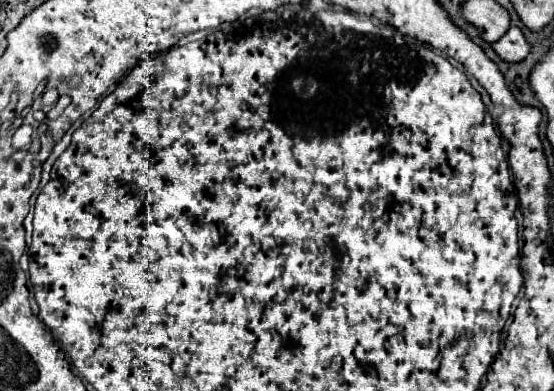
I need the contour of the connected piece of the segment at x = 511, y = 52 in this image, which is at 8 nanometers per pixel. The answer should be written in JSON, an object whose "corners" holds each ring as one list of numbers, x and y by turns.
{"corners":[[519,27,509,29,509,31,507,31,497,43,493,43,491,47,495,49,495,53,497,53,501,59,505,59,505,61,509,61,509,63,519,63,519,61,523,61,523,59,531,53,531,45,527,43,527,39,525,39,525,35,521,33]]}

